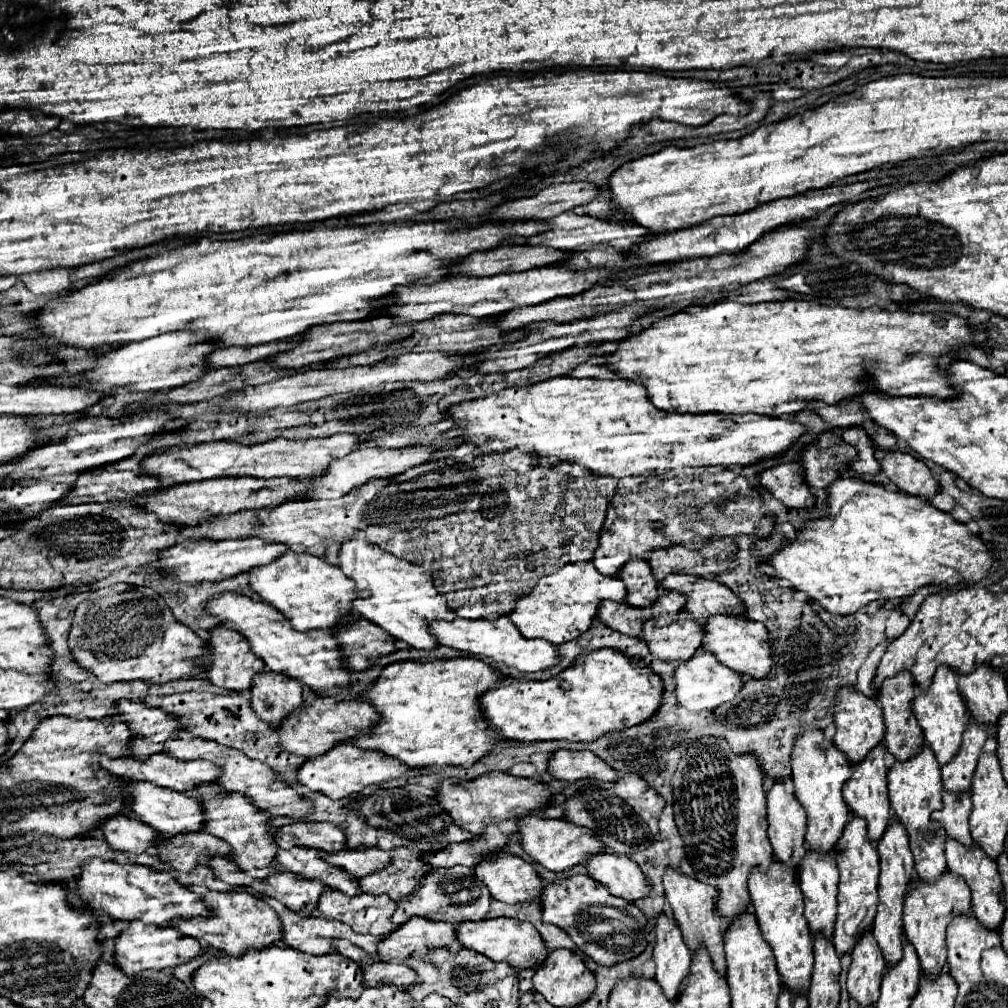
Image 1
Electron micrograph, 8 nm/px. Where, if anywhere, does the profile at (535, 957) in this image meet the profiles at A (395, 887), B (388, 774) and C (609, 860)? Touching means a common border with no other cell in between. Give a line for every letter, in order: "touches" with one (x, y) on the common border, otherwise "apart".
A: apart
B: apart
C: apart

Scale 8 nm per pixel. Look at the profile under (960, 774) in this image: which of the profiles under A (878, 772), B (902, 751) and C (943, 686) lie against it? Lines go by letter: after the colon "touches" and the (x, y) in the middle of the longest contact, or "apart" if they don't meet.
A: apart
B: apart
C: touches (960, 744)

